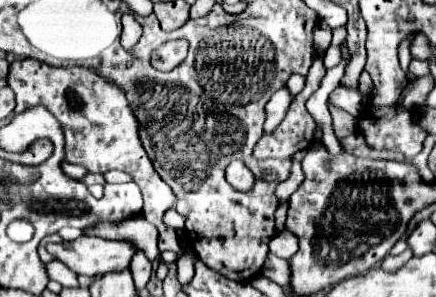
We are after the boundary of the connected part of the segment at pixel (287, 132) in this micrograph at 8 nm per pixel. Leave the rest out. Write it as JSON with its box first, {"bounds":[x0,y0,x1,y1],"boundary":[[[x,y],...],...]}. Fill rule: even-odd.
{"bounds":[253,58,325,160],"boundary":[[[317,58],[317,60],[311,64],[311,68],[309,68],[305,88],[303,88],[303,90],[293,98],[293,104],[291,104],[291,108],[289,108],[289,112],[287,112],[285,120],[279,124],[279,128],[275,128],[275,132],[271,132],[271,134],[263,134],[263,136],[261,136],[261,140],[257,142],[255,152],[253,152],[253,156],[255,156],[255,158],[259,158],[259,160],[263,160],[263,158],[291,158],[297,150],[305,150],[305,148],[309,148],[309,146],[313,144],[317,124],[315,124],[315,120],[311,118],[311,114],[307,112],[305,102],[307,102],[307,100],[309,100],[309,96],[319,88],[319,84],[321,84],[323,76],[325,76],[323,60],[321,60],[321,58]]]}

